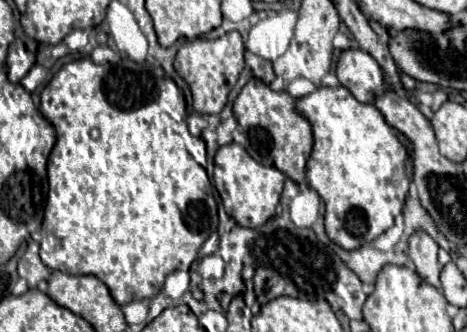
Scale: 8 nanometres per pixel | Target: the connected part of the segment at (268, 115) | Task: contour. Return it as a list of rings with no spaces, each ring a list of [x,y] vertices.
[[[250,79],[234,101],[234,117],[246,135],[246,151],[262,165],[272,165],[288,175],[294,183],[304,181],[306,159],[312,151],[310,123],[296,113],[296,101],[288,93],[276,93],[260,79]]]

